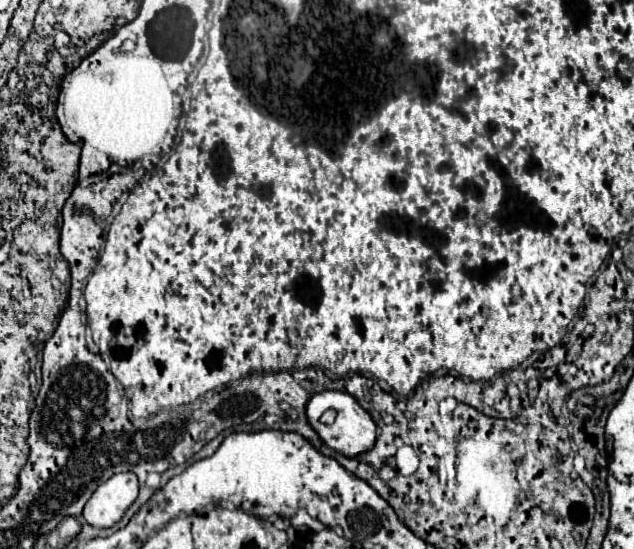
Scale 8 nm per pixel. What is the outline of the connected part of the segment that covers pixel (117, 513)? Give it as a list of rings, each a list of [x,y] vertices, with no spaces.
[[[117,473],[105,483],[101,483],[93,497],[83,509],[83,517],[93,527],[111,527],[115,525],[129,505],[137,499],[137,475],[135,473]]]

